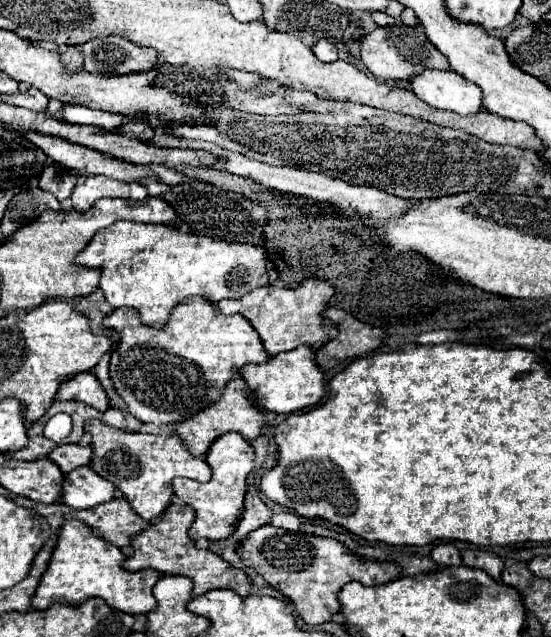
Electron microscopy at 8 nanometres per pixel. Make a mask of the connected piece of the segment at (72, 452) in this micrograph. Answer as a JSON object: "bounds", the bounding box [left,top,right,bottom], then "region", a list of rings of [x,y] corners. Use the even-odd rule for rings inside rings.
{"bounds":[49,444,93,474],"region":[[[59,444],[51,454],[49,458],[61,468],[63,474],[69,474],[71,470],[75,468],[81,468],[81,466],[89,466],[91,464],[91,452],[93,448],[91,446],[79,446],[79,444]]]}

